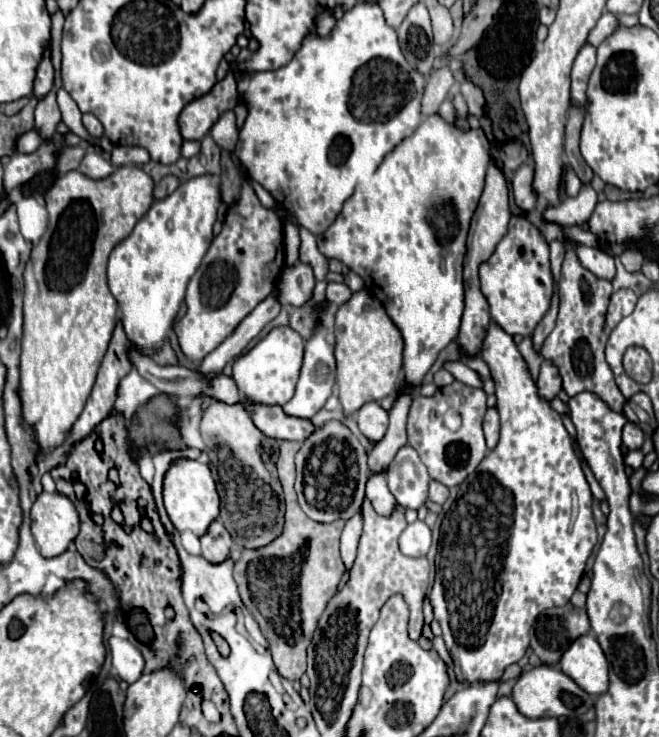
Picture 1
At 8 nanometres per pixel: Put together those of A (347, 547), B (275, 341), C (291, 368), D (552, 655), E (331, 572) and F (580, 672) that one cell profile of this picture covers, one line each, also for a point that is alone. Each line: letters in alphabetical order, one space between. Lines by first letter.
A
B C
D
E
F

